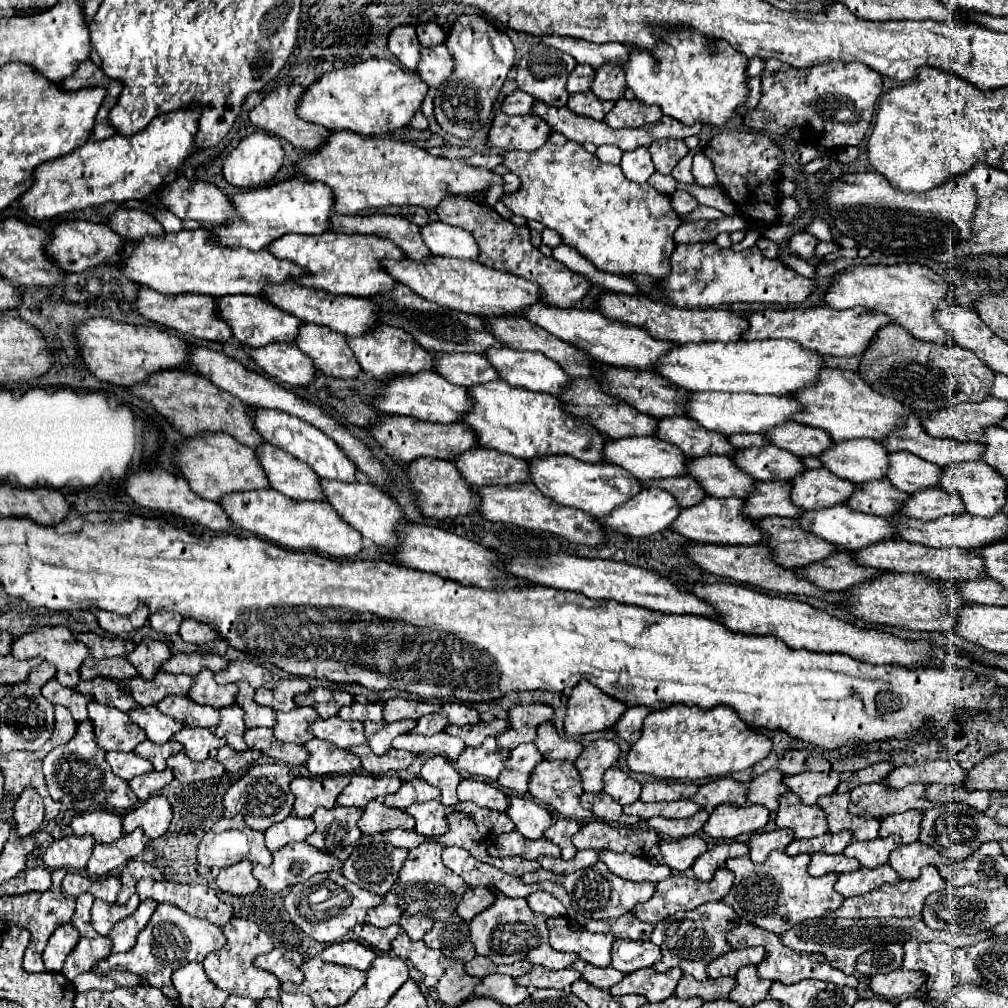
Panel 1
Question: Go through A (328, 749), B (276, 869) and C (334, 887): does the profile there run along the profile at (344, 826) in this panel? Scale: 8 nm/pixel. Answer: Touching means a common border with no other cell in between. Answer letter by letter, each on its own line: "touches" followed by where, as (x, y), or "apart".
A: apart
B: touches (319, 849)
C: apart

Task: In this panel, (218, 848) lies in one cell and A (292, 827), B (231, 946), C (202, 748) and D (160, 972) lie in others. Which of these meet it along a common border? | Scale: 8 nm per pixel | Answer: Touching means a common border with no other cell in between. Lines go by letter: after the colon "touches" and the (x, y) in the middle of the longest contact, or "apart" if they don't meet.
A: touches (266, 845)
B: apart
C: apart
D: apart

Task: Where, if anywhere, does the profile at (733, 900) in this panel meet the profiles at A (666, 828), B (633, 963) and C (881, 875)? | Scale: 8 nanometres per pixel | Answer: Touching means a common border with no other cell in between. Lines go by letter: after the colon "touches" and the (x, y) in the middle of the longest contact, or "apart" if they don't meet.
A: apart
B: apart
C: touches (835, 889)

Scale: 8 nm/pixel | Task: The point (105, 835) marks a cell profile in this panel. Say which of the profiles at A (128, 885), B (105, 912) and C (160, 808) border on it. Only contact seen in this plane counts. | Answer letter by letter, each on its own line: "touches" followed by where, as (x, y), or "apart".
A: apart
B: apart
C: touches (122, 825)

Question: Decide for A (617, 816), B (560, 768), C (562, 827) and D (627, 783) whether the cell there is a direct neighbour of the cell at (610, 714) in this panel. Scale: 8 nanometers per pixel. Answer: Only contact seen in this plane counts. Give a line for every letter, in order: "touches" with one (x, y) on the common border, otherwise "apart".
A: apart
B: apart
C: apart
D: apart

